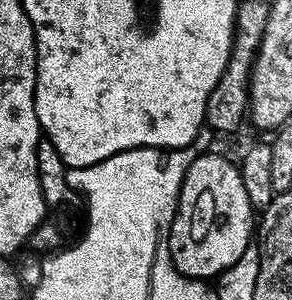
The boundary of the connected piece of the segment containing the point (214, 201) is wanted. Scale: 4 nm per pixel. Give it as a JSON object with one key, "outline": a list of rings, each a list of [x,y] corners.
{"outline":[[[206,153],[201,155],[187,169],[181,186],[181,196],[177,202],[177,212],[169,230],[169,252],[171,261],[180,275],[189,279],[202,281],[212,280],[222,275],[239,257],[243,257],[243,249],[255,235],[255,208],[247,201],[247,189],[243,189],[243,177],[240,166],[221,155]]]}

